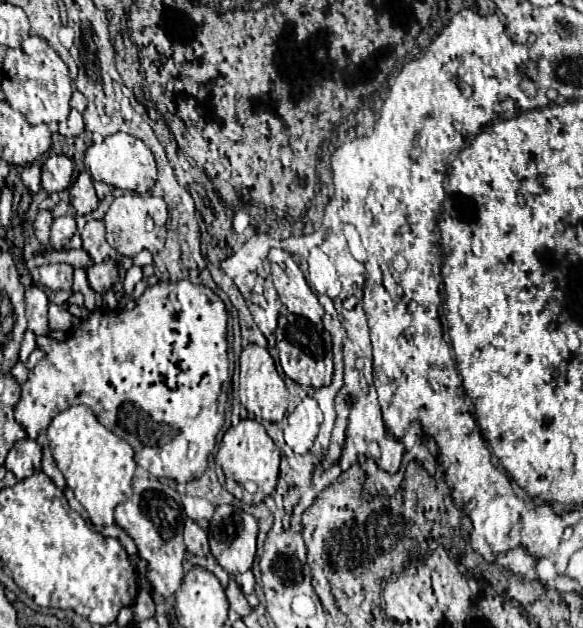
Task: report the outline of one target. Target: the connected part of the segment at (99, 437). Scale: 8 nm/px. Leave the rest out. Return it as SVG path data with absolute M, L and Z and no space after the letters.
M72 406L60 412L48 428L48 446L64 474L66 484L74 490L76 500L86 508L96 526L114 524L114 508L132 496L134 450L106 426L102 426L88 406Z

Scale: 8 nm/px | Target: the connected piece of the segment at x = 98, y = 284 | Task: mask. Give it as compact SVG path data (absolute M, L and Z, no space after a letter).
M108 258L108 260L104 260L100 264L92 264L88 268L88 282L100 294L104 294L110 286L114 286L116 280L118 280L116 258Z

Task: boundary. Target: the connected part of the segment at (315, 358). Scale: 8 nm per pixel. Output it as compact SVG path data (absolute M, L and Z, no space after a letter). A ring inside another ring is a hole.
M282 314L278 318L278 328L274 336L278 340L276 346L280 352L280 364L288 378L292 378L302 386L312 386L312 388L322 388L332 382L332 360L326 360L322 334L316 330L316 326L310 320L296 314Z

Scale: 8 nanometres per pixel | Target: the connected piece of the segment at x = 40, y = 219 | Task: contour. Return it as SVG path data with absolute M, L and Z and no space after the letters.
M40 210L36 220L34 220L34 230L36 230L36 238L40 240L42 246L48 244L48 238L50 238L50 226L52 226L52 214L48 210Z

